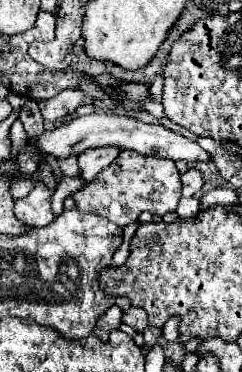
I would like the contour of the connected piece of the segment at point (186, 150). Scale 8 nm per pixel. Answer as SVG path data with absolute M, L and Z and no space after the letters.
M92 113L92 115L84 115L84 117L76 117L72 119L68 125L56 127L54 131L46 131L38 143L36 149L62 159L62 157L70 157L70 155L78 155L82 151L86 151L88 147L104 147L104 145L118 145L122 149L132 149L140 155L156 155L162 159L184 159L188 163L196 163L196 161L210 161L210 155L200 149L200 145L196 141L190 141L178 133L168 131L162 125L146 125L142 121L130 119L130 117L118 117L114 113Z

